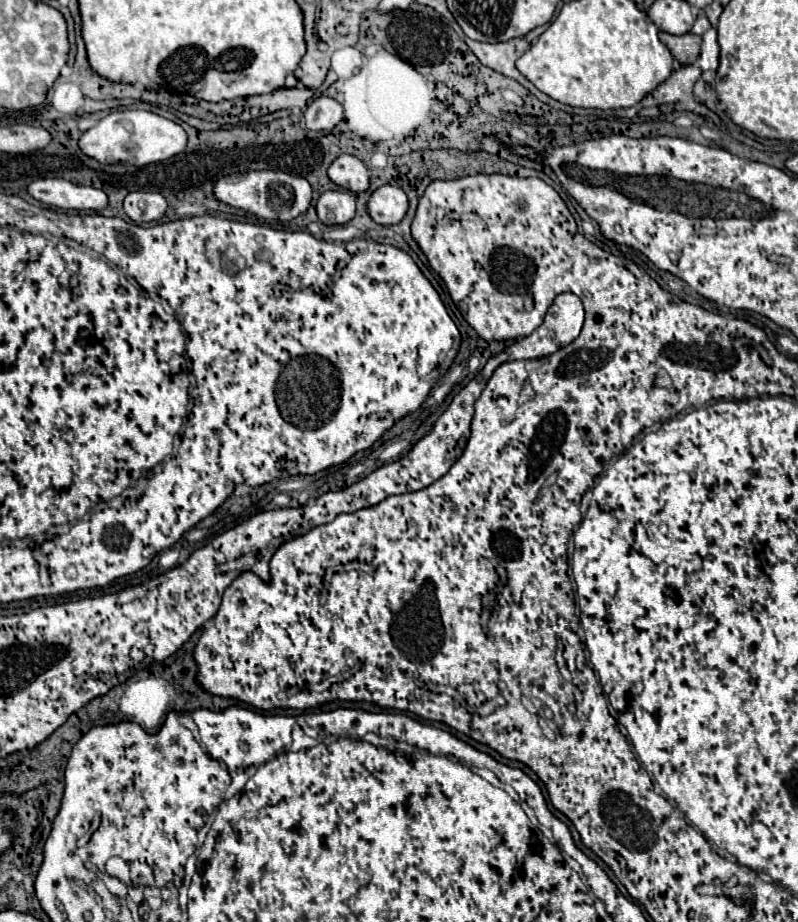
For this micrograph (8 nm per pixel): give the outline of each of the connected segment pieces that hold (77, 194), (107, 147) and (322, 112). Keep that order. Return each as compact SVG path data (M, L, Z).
M41 178L29 184L29 194L53 208L101 212L109 206L109 196L93 186L79 186L63 178Z
M140 109L112 110L93 128L83 132L83 136L79 138L79 148L85 156L89 156L101 164L129 162L135 166L163 162L163 160L183 152L185 144L187 144L187 134L179 124L175 124L163 116L157 116L155 112Z
M321 96L309 104L305 112L305 126L309 130L333 130L343 120L343 108L337 100Z

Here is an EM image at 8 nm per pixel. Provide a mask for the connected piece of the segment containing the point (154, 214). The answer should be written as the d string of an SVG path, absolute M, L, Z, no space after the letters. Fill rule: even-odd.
M131 192L127 194L123 208L133 222L143 224L159 220L167 210L167 202L159 192Z

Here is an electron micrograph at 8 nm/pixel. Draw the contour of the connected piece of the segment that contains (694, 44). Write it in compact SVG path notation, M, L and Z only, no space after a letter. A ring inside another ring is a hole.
M659 32L659 40L671 50L673 58L679 60L681 64L693 64L699 58L699 46L701 46L701 36L697 34L683 34L683 36L673 36L667 32Z

